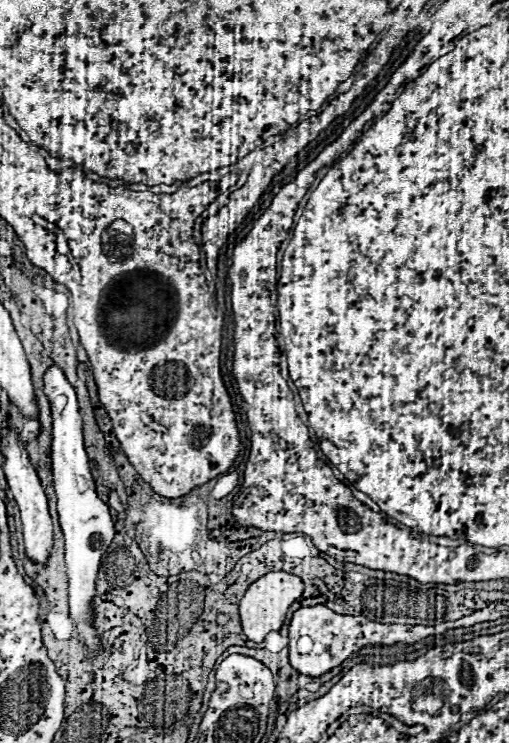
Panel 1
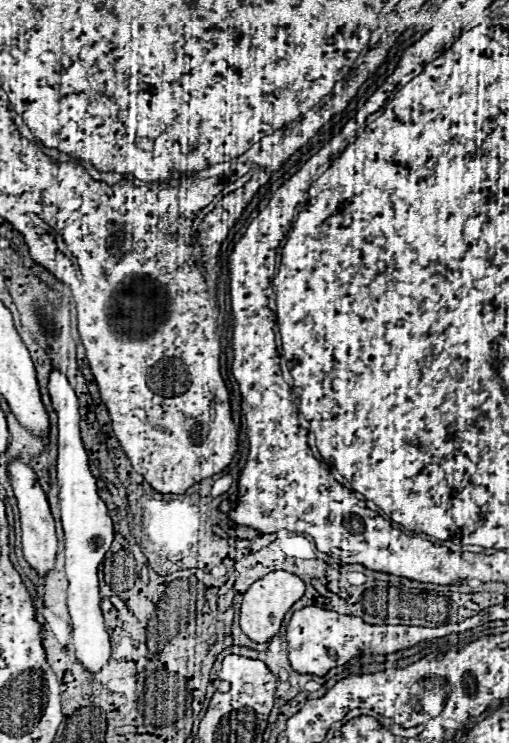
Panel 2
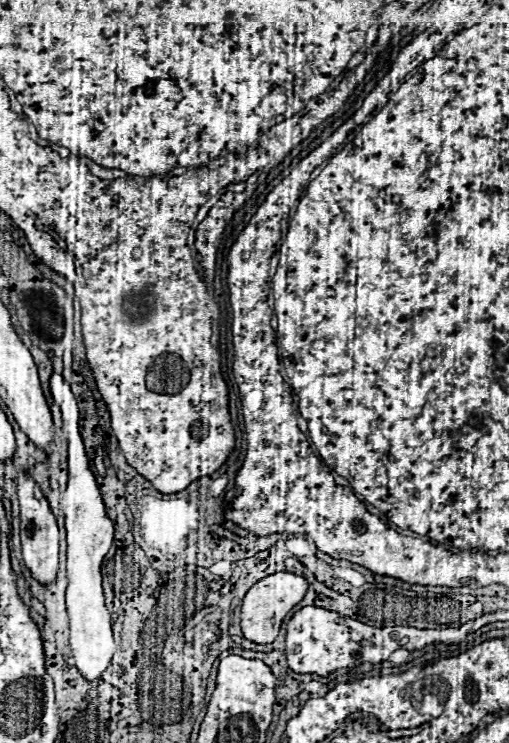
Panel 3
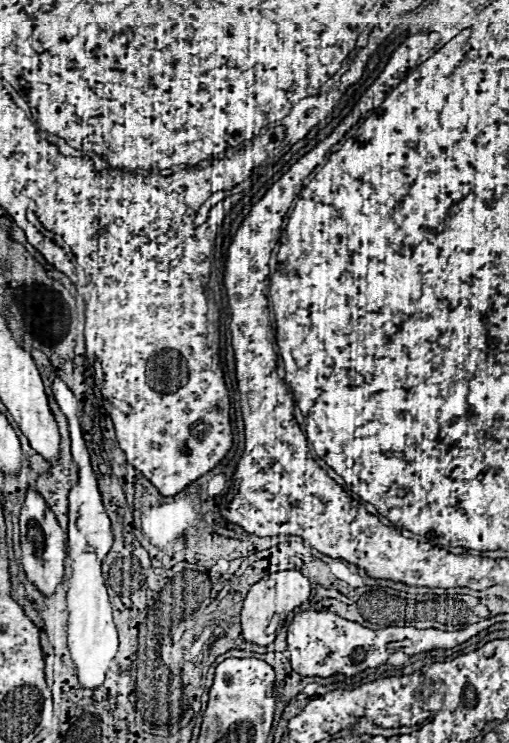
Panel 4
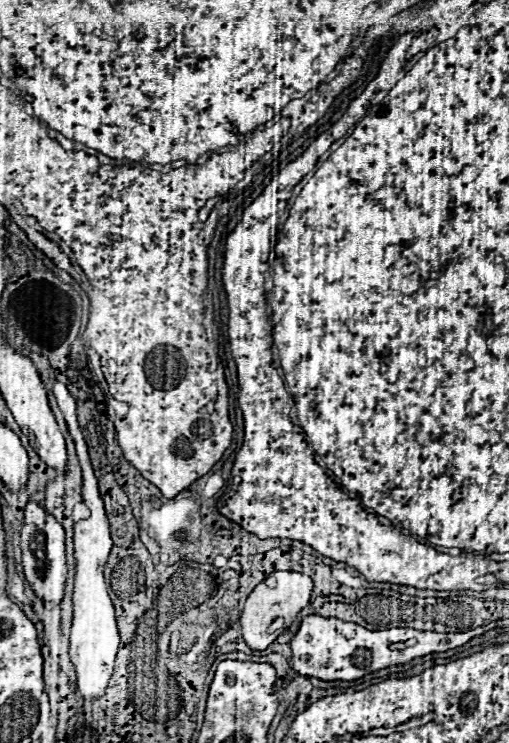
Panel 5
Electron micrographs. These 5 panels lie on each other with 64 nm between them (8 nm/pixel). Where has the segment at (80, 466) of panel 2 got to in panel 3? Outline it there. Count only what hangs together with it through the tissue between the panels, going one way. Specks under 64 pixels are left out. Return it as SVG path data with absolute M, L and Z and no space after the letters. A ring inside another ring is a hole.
M60 374L50 376L50 392L56 406L62 412L62 430L68 440L68 454L66 454L66 470L68 482L64 490L64 526L66 526L66 572L68 572L68 590L66 590L66 606L70 616L70 646L76 658L76 666L82 676L90 682L98 680L100 674L110 666L112 654L116 650L116 642L112 638L110 628L110 614L104 606L104 592L102 592L102 574L100 564L108 554L112 540L114 540L114 522L106 516L102 496L96 486L96 478L90 470L90 460L84 452L84 444L78 430L78 406L70 386L64 382Z

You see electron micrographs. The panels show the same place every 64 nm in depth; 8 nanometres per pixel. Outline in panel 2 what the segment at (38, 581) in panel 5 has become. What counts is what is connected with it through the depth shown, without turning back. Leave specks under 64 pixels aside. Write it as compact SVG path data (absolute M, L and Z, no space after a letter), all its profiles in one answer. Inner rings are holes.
M12 458L8 464L8 476L10 476L10 484L14 490L14 496L18 500L18 508L20 508L20 522L22 522L22 548L24 548L24 558L28 560L28 564L38 572L38 574L48 574L54 568L54 558L56 558L56 548L58 548L58 540L56 540L56 530L54 530L54 518L50 514L48 508L48 500L44 490L40 488L34 470L22 462L20 458Z

